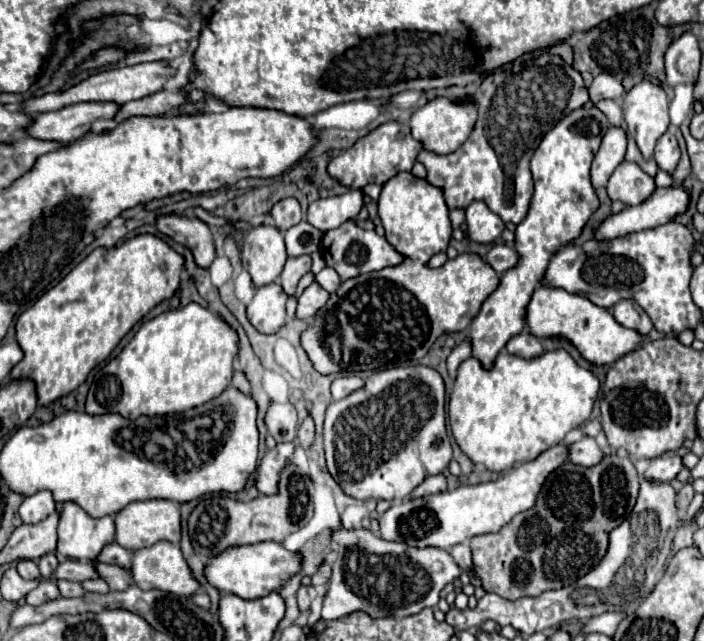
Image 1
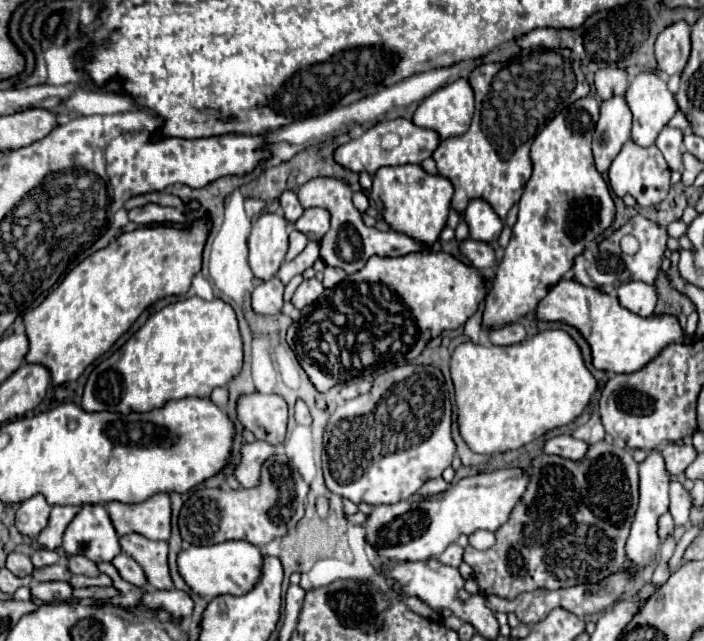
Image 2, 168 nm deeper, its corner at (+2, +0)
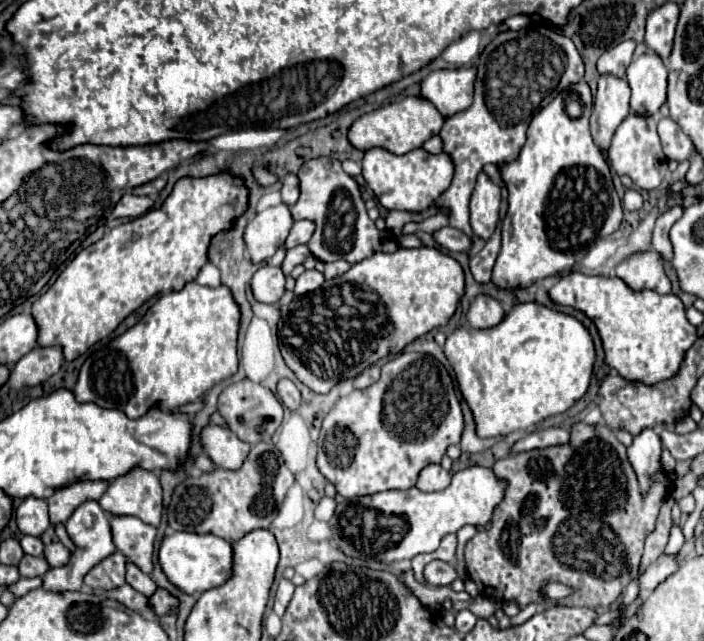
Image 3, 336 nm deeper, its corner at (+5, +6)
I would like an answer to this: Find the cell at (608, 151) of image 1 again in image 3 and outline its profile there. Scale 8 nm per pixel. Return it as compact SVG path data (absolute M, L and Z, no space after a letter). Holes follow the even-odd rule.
M601 74L591 114L591 134L599 148L607 150L617 126L629 114L629 96L631 88L625 78Z

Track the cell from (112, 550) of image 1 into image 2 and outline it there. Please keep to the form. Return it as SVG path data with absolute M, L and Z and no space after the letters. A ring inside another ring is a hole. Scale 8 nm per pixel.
M120 552L120 554L112 560L112 566L118 570L118 574L120 574L126 582L130 582L130 584L134 584L134 586L146 586L146 576L144 576L140 564L138 564L136 560L132 560L130 556L126 556L124 552Z

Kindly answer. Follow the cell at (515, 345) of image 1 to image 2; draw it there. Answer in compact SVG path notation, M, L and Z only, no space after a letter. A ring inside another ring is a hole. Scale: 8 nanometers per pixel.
M520 322L504 326L500 330L492 330L488 332L488 340L496 346L512 346L512 344L520 344L526 340L526 330Z

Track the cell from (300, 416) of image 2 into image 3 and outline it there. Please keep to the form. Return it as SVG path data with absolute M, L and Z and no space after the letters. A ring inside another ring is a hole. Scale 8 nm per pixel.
M281 378L279 384L277 384L277 394L281 398L281 402L289 408L289 410L297 410L299 404L301 404L301 394L297 390L297 386L287 380L287 378Z

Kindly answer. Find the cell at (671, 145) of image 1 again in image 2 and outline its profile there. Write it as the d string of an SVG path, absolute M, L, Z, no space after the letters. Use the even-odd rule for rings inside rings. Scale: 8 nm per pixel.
M666 126L656 138L656 146L672 170L682 168L682 130Z

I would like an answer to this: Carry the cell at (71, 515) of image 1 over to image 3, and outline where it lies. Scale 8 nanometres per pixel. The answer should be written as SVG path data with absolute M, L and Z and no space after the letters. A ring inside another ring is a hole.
M95 500L83 502L83 504L71 514L71 518L65 522L65 528L67 528L69 538L71 538L73 544L75 544L75 552L71 554L71 558L69 558L69 562L67 562L65 566L53 568L53 570L49 570L49 572L43 576L43 588L45 588L45 590L55 590L55 592L81 590L85 574L87 574L95 564L99 564L103 558L107 558L107 556L111 556L111 554L115 552L115 544L113 544L113 538L111 538L111 526L109 526L107 514L105 514L105 510L99 506L99 502L95 502Z

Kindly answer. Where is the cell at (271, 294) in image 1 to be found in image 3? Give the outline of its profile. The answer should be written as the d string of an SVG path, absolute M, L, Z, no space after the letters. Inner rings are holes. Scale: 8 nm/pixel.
M261 266L251 280L253 294L259 302L275 304L285 292L285 274L279 266Z

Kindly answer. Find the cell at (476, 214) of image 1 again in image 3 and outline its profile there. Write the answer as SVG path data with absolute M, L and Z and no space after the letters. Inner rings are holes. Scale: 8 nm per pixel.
M481 172L471 196L471 228L483 240L489 240L497 228L499 204L501 188L493 184L485 172Z

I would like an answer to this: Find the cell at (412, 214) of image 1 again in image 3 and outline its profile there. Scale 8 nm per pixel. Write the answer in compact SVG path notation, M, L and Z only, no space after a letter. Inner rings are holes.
M369 148L361 160L363 178L367 186L377 194L381 206L387 210L407 210L421 212L431 206L443 190L451 184L453 178L453 160L447 152L429 154L423 148L415 148L407 154L393 154L385 148Z

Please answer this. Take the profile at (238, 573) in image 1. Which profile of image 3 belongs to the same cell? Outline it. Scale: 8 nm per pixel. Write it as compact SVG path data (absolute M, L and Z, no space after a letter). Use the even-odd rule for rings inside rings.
M175 532L161 540L159 564L167 580L185 594L201 594L205 590L221 586L231 576L231 542L215 538L213 534Z

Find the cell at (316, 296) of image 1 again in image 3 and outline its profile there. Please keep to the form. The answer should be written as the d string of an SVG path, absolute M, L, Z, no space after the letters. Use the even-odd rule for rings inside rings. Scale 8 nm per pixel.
M305 270L299 278L297 278L297 284L295 284L295 294L301 296L301 294L307 294L311 290L317 290L321 284L323 284L323 274L319 270Z

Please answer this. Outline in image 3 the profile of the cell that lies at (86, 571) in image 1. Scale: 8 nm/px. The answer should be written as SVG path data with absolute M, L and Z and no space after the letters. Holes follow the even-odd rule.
M23 556L21 562L19 562L19 574L23 578L33 578L33 576L43 576L49 566L47 566L47 560L41 558L41 556Z

